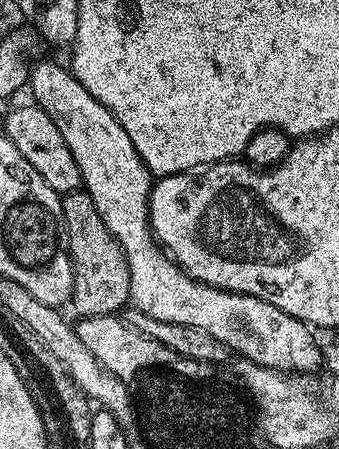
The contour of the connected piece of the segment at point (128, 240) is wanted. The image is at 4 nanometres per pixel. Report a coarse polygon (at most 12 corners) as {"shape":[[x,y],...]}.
{"shape":[[67,66],[27,90],[130,265],[130,303],[241,360],[312,373],[313,328],[192,279],[148,221],[154,176]]}

